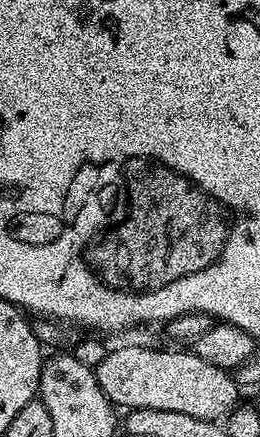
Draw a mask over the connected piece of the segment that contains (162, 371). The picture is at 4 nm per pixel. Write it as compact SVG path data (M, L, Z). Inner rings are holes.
M112 347L94 368L109 402L122 409L162 409L213 421L227 420L241 402L237 380L229 372L202 361L188 349L159 351L156 347Z

